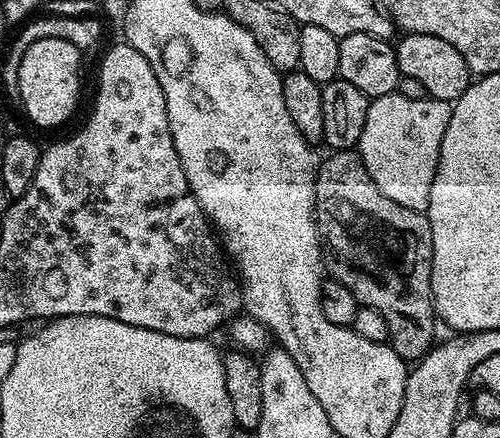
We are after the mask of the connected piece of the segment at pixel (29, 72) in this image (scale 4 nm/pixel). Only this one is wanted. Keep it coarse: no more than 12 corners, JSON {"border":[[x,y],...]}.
{"border":[[41,38],[17,66],[17,100],[37,127],[79,104],[81,49]]}

